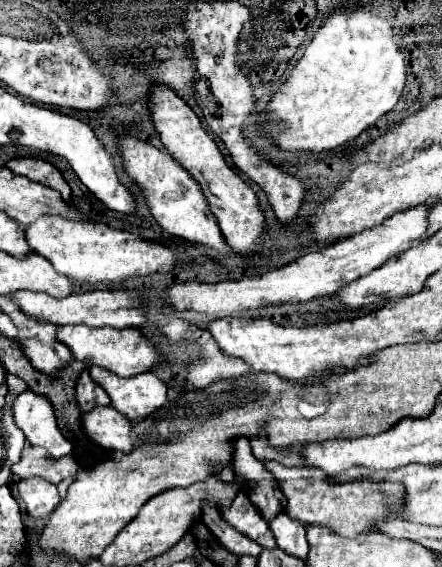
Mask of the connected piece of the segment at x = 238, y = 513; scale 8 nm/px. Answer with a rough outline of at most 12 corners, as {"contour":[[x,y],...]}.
{"contour":[[239,493],[221,515],[265,549],[277,547],[269,523]]}

